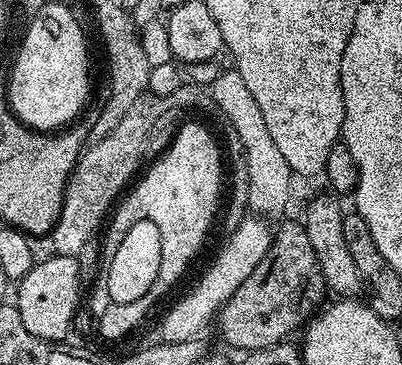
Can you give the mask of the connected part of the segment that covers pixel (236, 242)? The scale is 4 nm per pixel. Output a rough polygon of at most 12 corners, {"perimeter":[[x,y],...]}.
{"perimeter":[[247,215],[165,313],[166,342],[196,340],[270,249]]}

